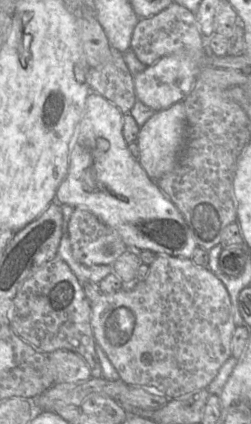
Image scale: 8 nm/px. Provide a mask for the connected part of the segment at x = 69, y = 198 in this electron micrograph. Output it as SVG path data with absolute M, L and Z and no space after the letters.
M90 92L86 98L82 117L71 138L68 171L56 190L57 203L90 211L115 229L128 250L135 254L142 250L151 250L156 254L191 258L197 248L192 231L177 207L161 191L157 182L147 175L139 161L132 156L123 137L122 128L123 113L120 109L102 95Z

